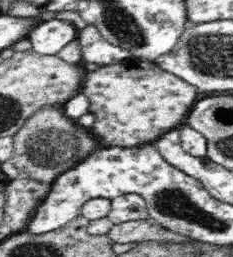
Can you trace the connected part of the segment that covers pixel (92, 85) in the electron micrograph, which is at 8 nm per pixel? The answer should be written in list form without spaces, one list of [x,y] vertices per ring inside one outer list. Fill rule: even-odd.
[[[132,56],[125,62],[87,71],[80,87],[90,101],[89,112],[96,115],[90,133],[105,147],[130,148],[153,143],[166,131],[185,125],[188,113],[201,96],[196,87],[161,70],[154,62]]]

